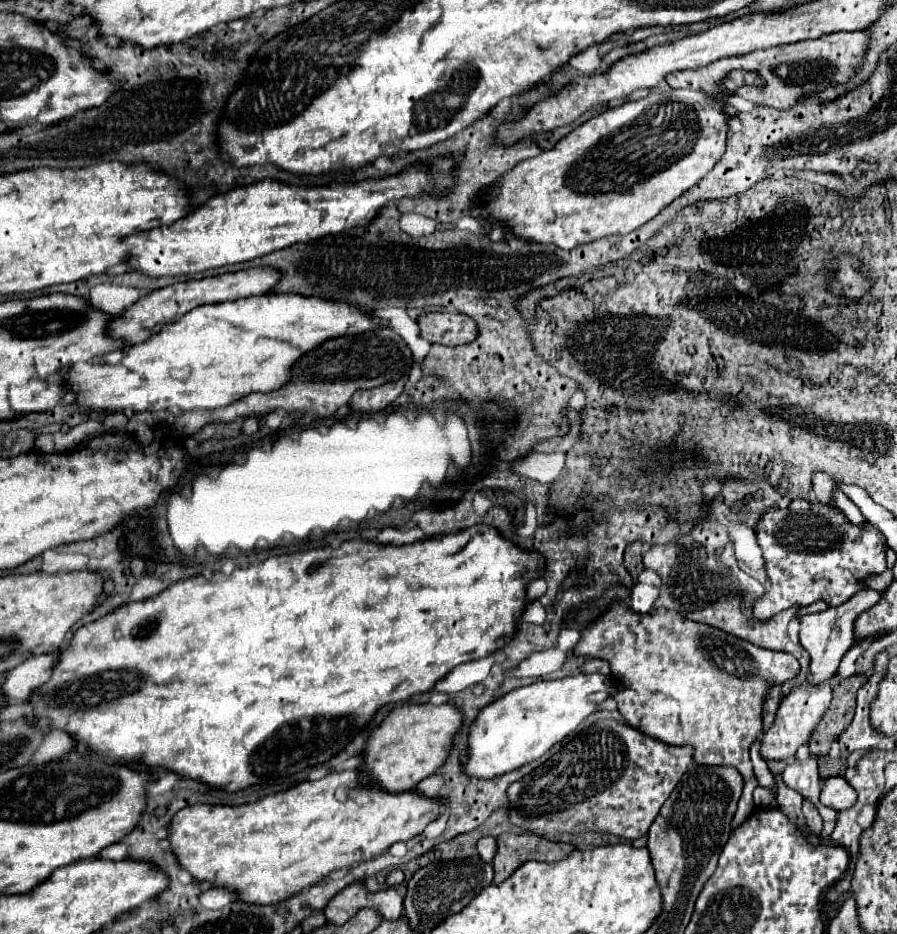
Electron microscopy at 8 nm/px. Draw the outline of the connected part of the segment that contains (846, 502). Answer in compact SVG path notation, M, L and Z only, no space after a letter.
M836 490L834 492L834 496L832 496L832 500L834 500L834 504L846 514L846 518L854 524L854 526L858 526L858 528L866 528L866 524L868 524L868 520L864 518L864 514L860 512L860 508L842 492L842 490Z

